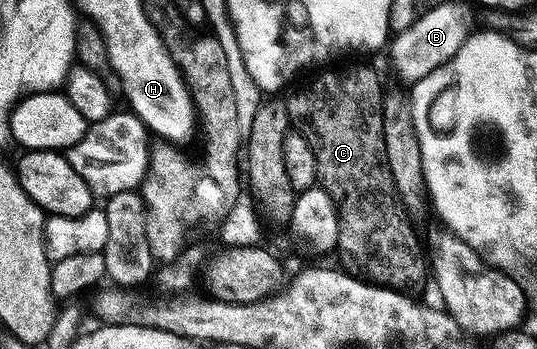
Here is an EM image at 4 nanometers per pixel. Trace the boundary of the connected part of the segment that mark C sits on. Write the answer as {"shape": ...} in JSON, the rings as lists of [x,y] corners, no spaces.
{"shape":[[[345,67],[342,71],[325,71],[317,75],[306,87],[301,87],[293,96],[285,99],[290,124],[311,145],[315,153],[317,183],[337,206],[339,237],[337,247],[350,255],[359,266],[365,267],[364,274],[378,285],[405,289],[427,275],[427,255],[423,243],[417,240],[417,231],[405,212],[403,196],[397,191],[387,165],[387,149],[383,145],[383,117],[381,116],[381,79],[369,67]]]}

